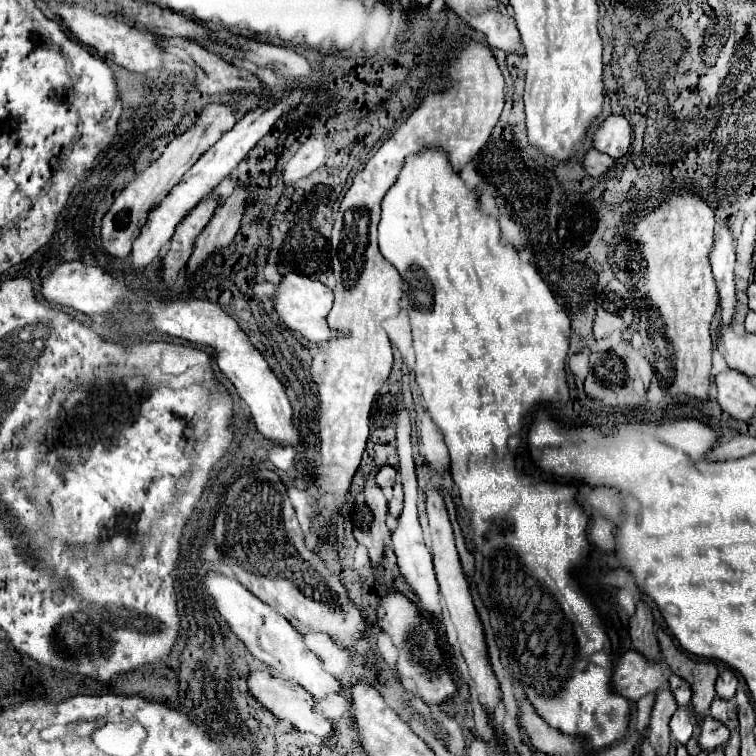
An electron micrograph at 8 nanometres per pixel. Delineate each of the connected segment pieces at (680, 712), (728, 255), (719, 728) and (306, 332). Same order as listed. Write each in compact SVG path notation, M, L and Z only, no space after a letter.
M679 706L679 708L677 708L677 712L673 714L673 718L671 718L671 722L669 722L669 728L671 728L673 738L675 738L679 744L687 744L687 740L689 740L691 734L693 734L695 724L693 724L693 720L691 720L691 716L689 716L689 712L687 712L685 706Z
M717 226L715 246L711 252L713 276L719 292L719 316L717 322L727 326L735 316L735 242L725 226Z
M705 714L705 718L697 718L697 726L699 726L699 744L705 752L717 748L717 746L723 746L727 740L729 740L729 728L721 722L717 722L715 718L711 718L709 714Z
M295 272L285 274L281 284L279 284L279 292L273 298L273 304L275 304L277 314L285 322L285 326L289 330L301 334L309 342L319 344L319 342L327 342L329 338L343 336L343 332L333 330L327 324L327 314L329 314L329 310L333 306L333 292L325 284L321 284L319 280L311 280L307 276L295 274Z

